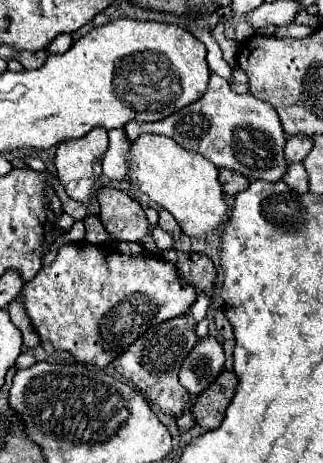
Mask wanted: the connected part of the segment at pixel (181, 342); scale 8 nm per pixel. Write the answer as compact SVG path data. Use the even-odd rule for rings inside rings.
M181 315L169 321L163 321L159 325L153 325L113 361L113 367L117 369L117 373L127 381L131 381L135 387L139 387L149 399L149 403L155 405L157 411L175 419L181 417L181 413L191 407L191 395L179 383L177 373L181 369L181 363L185 361L185 357L189 355L189 351L197 341L195 325L197 323L191 315Z

